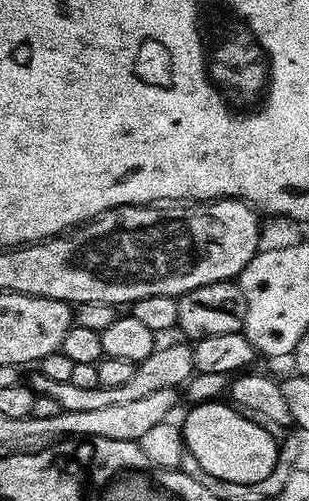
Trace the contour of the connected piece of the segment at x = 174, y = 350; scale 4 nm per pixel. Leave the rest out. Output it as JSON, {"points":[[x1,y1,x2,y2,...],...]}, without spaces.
{"points":[[185,341,182,342,174,342,171,346,159,345,152,352,152,356,148,356,148,360,135,365,131,378,126,383,120,384,120,388,108,388,107,386,80,388,71,382,51,380,41,372,34,372,34,375,28,379,28,385,35,395,52,396,52,400,59,402,62,411,68,413,95,411,96,408,108,408,108,404,128,404,131,400,141,400,152,392,178,388,190,381,195,373,194,351]]}

